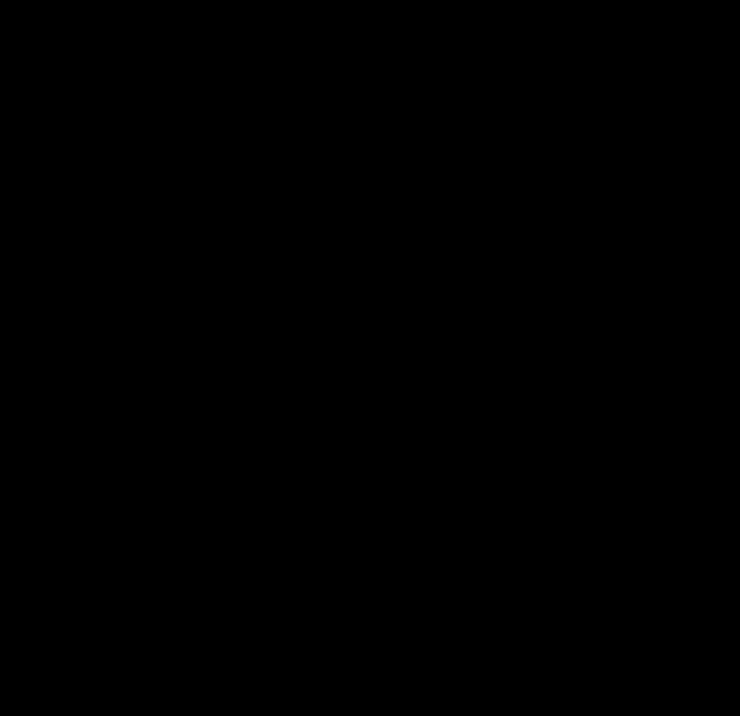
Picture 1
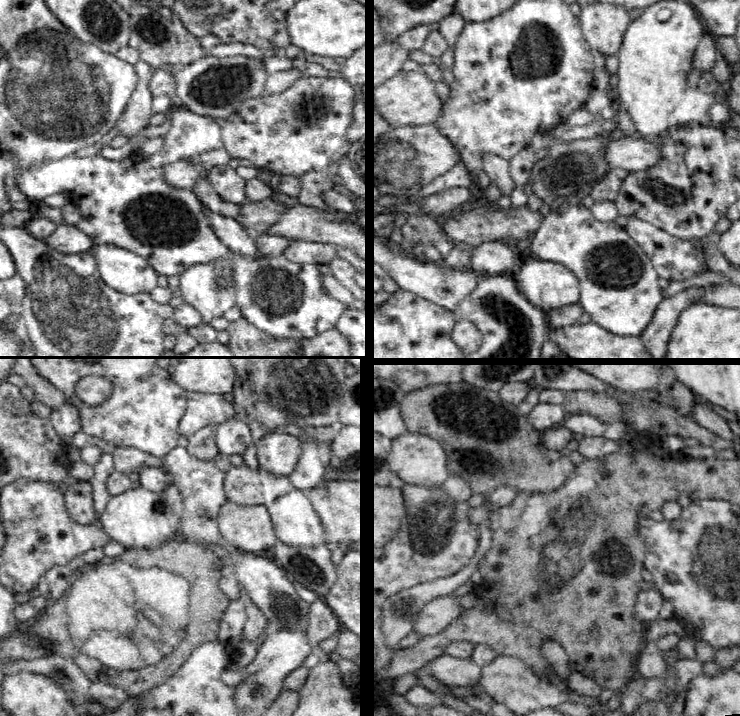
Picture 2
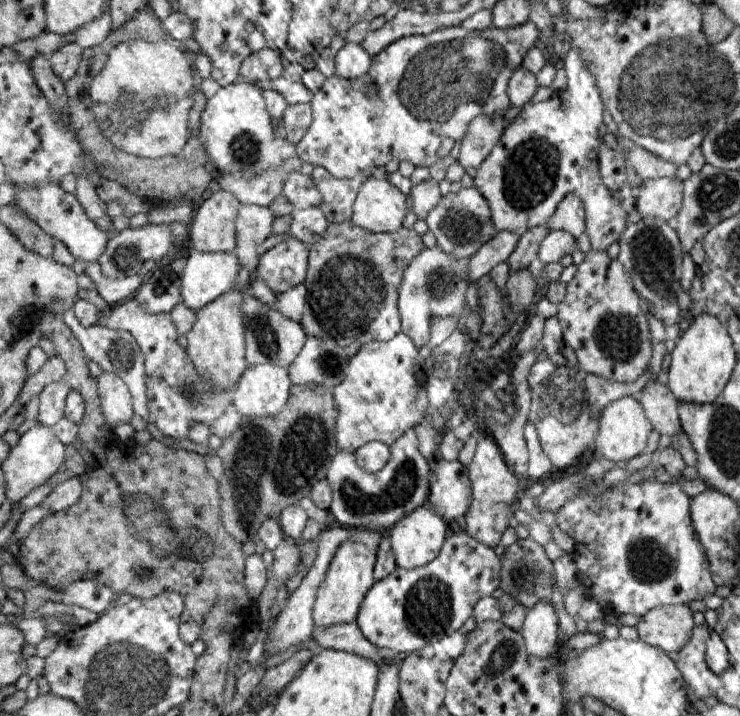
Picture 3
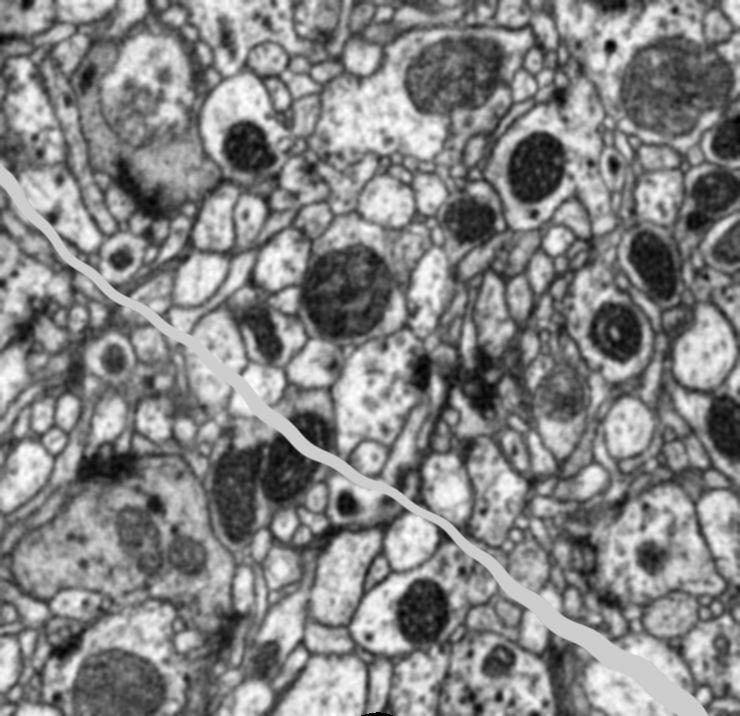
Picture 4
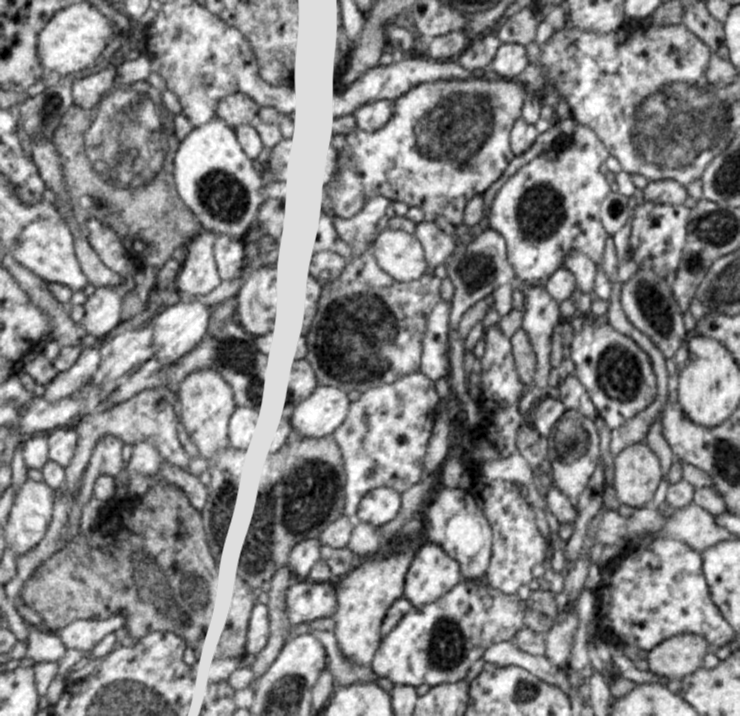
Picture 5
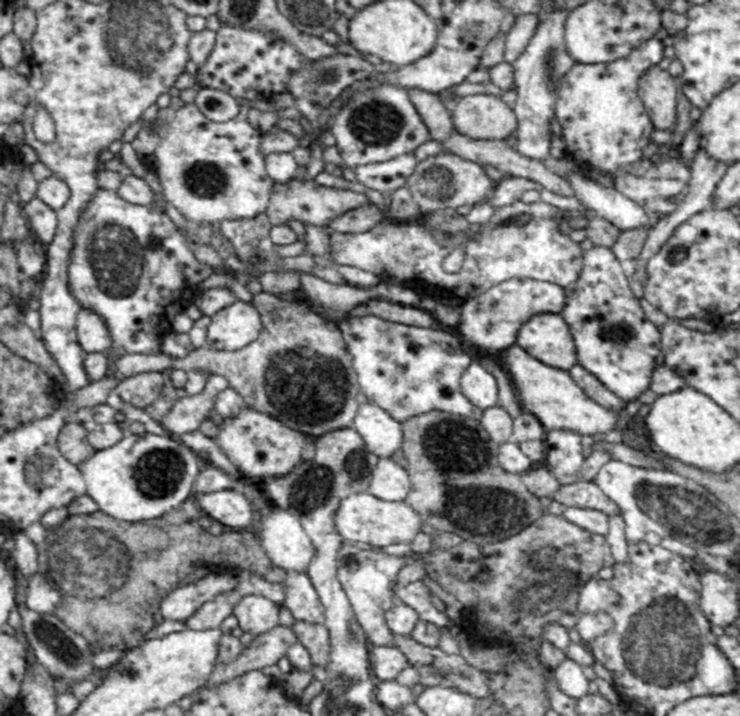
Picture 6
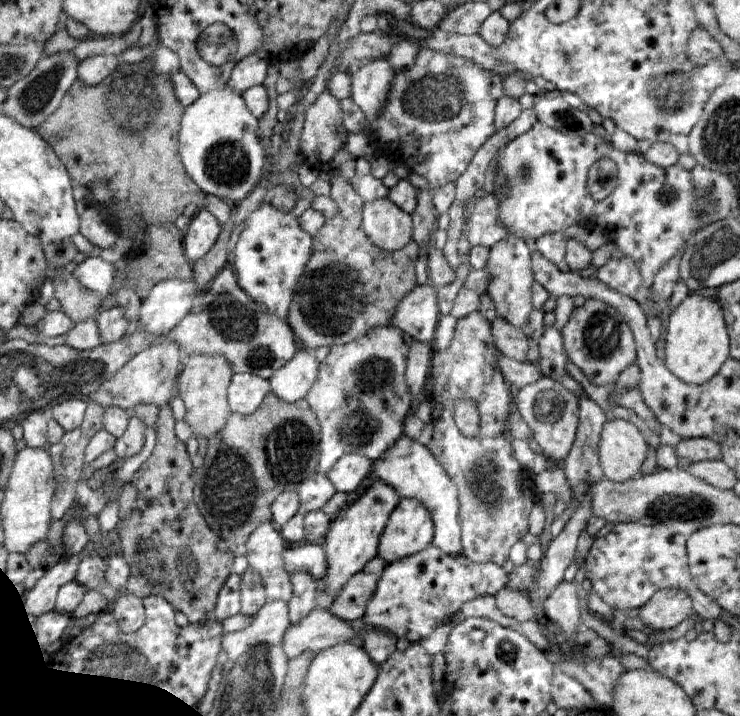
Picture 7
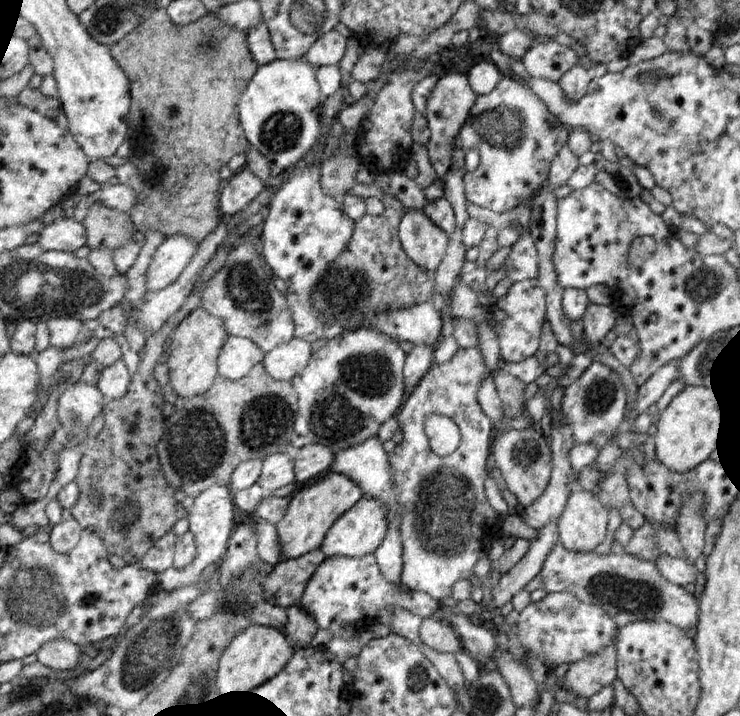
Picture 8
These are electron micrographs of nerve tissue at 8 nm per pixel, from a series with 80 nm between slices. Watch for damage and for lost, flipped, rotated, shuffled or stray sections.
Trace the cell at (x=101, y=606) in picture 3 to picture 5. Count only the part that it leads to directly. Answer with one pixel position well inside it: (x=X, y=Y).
(x=83, y=635)

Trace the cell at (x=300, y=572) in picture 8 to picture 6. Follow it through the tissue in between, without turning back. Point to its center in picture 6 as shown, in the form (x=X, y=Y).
(x=591, y=385)

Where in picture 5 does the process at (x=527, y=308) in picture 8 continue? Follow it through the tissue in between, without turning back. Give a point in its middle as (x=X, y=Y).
(x=542, y=313)

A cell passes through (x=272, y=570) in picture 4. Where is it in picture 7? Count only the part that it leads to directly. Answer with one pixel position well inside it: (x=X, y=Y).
(x=311, y=557)

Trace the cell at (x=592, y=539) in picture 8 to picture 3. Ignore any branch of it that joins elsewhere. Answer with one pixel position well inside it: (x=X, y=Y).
(x=624, y=432)

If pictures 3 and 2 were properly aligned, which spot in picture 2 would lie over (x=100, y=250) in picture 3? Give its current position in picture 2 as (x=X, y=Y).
(x=288, y=640)

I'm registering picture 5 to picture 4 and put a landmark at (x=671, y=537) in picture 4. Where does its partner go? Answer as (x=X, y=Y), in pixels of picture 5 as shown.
(x=679, y=581)

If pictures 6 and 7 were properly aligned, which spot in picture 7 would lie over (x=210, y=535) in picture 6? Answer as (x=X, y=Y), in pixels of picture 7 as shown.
(x=176, y=219)

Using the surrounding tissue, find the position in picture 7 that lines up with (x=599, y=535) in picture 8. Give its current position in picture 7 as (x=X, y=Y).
(x=639, y=464)

